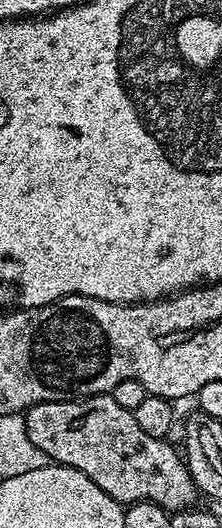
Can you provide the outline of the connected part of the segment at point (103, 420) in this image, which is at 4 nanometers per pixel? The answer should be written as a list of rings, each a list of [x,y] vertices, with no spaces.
[[[111,395],[82,397],[72,401],[44,401],[26,409],[23,416],[27,435],[31,435],[31,443],[46,453],[50,462],[83,471],[83,475],[87,475],[95,487],[111,495],[111,499],[120,501],[122,506],[134,505],[136,501],[150,501],[167,511],[176,511],[190,508],[196,502],[193,500],[198,500],[197,485],[191,479],[188,464],[182,454],[168,441],[142,431],[139,423],[135,423],[133,410],[119,407]]]

